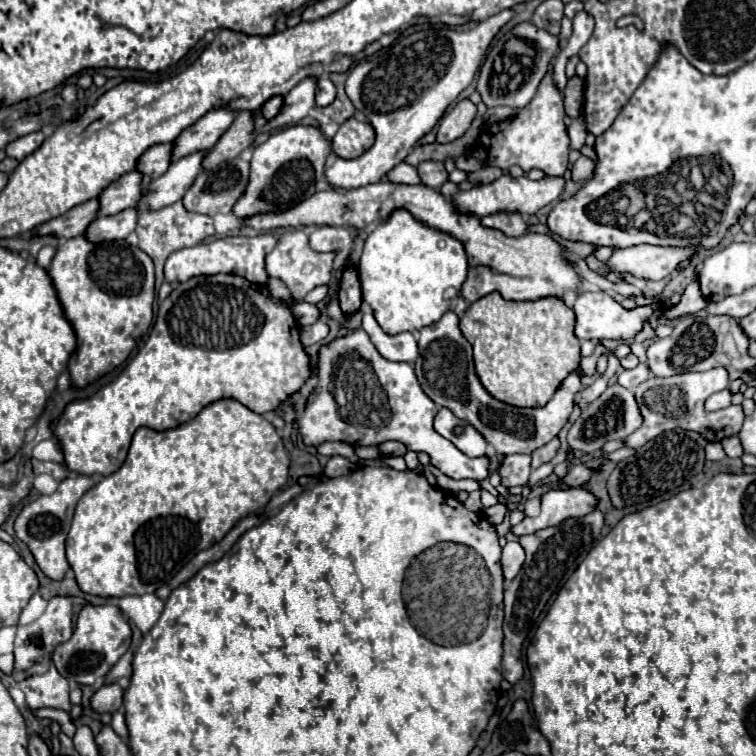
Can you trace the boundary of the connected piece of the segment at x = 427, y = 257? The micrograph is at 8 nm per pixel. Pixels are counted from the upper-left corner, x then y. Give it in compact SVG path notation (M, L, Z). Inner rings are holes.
M396 210L366 238L358 276L364 302L372 308L380 328L394 336L438 322L452 306L452 300L446 300L444 292L448 288L460 292L466 270L466 252L458 240L420 224L406 210Z

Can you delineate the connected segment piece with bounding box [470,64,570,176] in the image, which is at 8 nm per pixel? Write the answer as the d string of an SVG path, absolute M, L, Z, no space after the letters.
M554 64L548 66L548 74L544 76L544 80L540 82L532 102L518 110L514 116L502 120L502 122L494 122L488 124L474 148L472 148L472 156L476 160L480 160L486 166L496 166L502 170L508 170L510 166L518 164L524 172L530 170L542 170L548 176L562 176L568 168L568 154L570 154L570 140L566 134L566 126L564 126L564 96L560 92L560 88L554 84L552 78L554 72Z

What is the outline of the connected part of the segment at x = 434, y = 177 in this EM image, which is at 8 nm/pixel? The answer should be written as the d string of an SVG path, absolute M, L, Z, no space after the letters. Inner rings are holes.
M432 160L422 162L418 164L418 174L422 184L426 184L428 188L440 188L440 184L448 180L448 172L442 162L432 162Z

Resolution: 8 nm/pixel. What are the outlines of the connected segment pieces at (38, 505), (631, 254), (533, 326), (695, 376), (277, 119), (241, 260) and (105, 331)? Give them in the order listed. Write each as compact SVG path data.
M70 476L70 478L60 482L60 486L54 494L40 496L34 502L26 504L24 510L18 514L18 518L14 522L16 538L22 540L30 548L30 552L34 554L40 570L52 580L62 580L64 574L70 568L68 560L66 560L66 554L64 554L64 542L66 542L66 536L68 536L70 522L72 522L74 508L78 504L78 500L92 486L94 486L94 482L92 482L90 476Z
M638 244L626 250L616 250L606 268L610 272L624 272L634 278L662 280L676 270L676 264L690 258L694 248L660 248L652 244Z
M498 292L476 300L460 318L460 330L474 350L474 368L482 386L496 400L516 408L544 406L560 382L572 374L580 364L580 342L574 334L576 314L564 304L562 298L540 298L530 302L508 302Z
M712 368L708 372L684 372L670 378L658 378L658 376L648 378L636 388L636 400L638 400L644 424L632 436L628 436L626 446L640 448L648 440L656 438L658 434L666 430L674 430L674 428L700 432L710 442L718 442L718 440L724 440L724 436L738 434L744 420L740 406L730 406L722 412L704 410L706 398L724 388L728 388L728 372L724 372L724 368Z
M304 78L284 96L284 104L280 112L274 118L270 118L262 128L256 128L254 134L270 132L270 130L276 130L288 124L296 124L298 120L306 118L308 112L316 106L314 92L316 92L316 78Z
M272 234L262 236L232 236L232 238L220 238L212 242L202 242L192 248L182 248L180 252L174 252L164 266L166 282L180 284L184 280L190 280L192 276L212 276L212 274L236 274L246 278L254 284L266 284L268 274L264 270L264 258L266 254L278 244L278 238Z
M76 236L60 242L48 274L54 282L64 316L72 324L78 338L78 346L68 362L70 380L74 388L86 388L100 376L106 376L122 366L138 346L140 338L146 336L154 318L154 264L152 260L148 260L148 256L144 256L144 252L140 252L140 248L130 246L126 240L92 244L84 240L84 236Z

